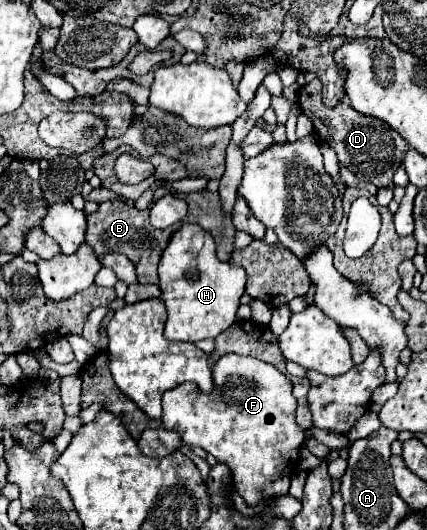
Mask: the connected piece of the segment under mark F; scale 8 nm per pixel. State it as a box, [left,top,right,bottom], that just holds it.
[162,354,303,506]

